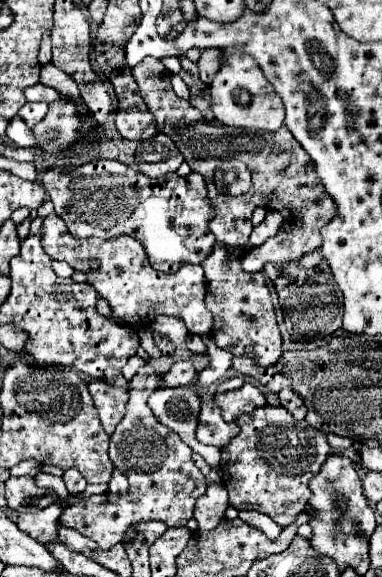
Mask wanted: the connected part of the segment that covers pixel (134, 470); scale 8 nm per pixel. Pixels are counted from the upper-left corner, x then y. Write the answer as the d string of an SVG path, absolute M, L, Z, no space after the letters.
M141 371L127 381L127 417L123 417L123 423L119 423L111 435L109 457L115 469L129 479L129 493L115 495L109 505L91 505L91 497L87 497L77 505L71 505L59 517L59 525L79 531L103 549L111 549L115 543L121 543L125 529L137 521L159 519L171 527L185 525L193 517L197 497L201 497L207 489L205 475L191 461L191 447L185 445L177 433L161 425L147 405L147 397L157 387L157 373Z

